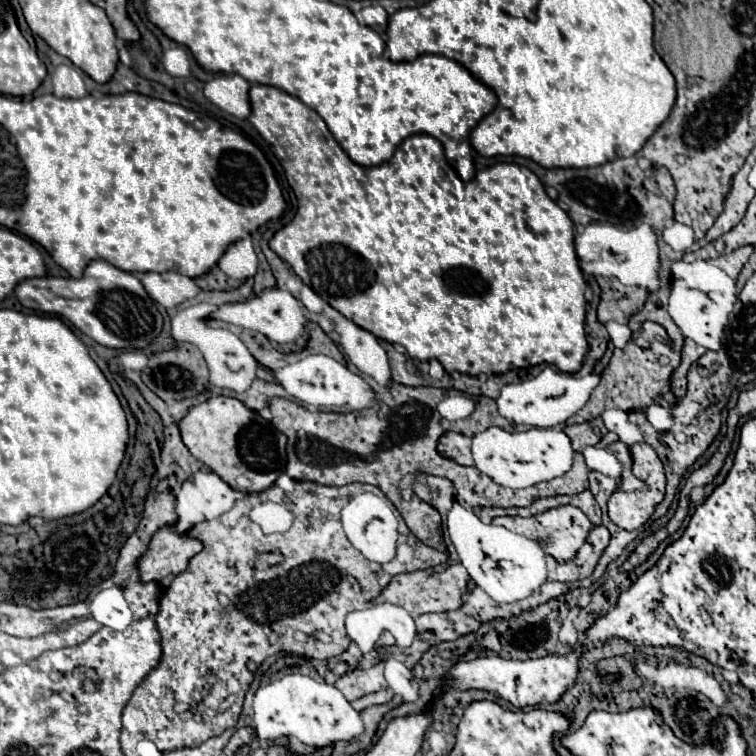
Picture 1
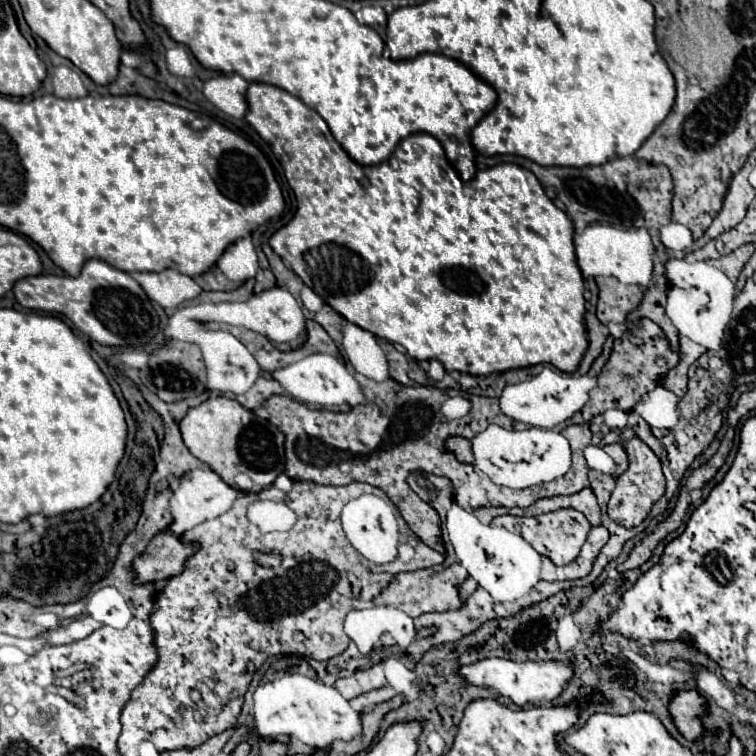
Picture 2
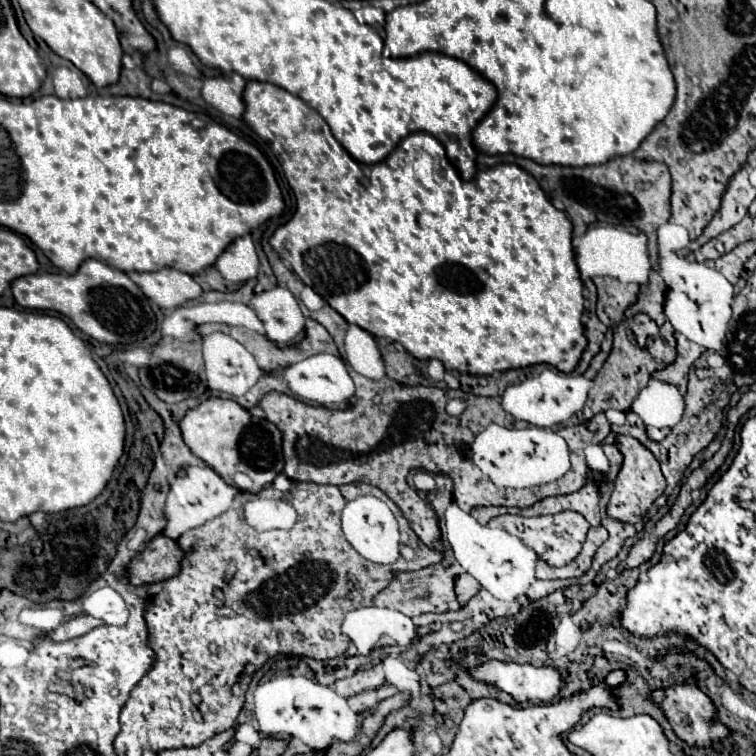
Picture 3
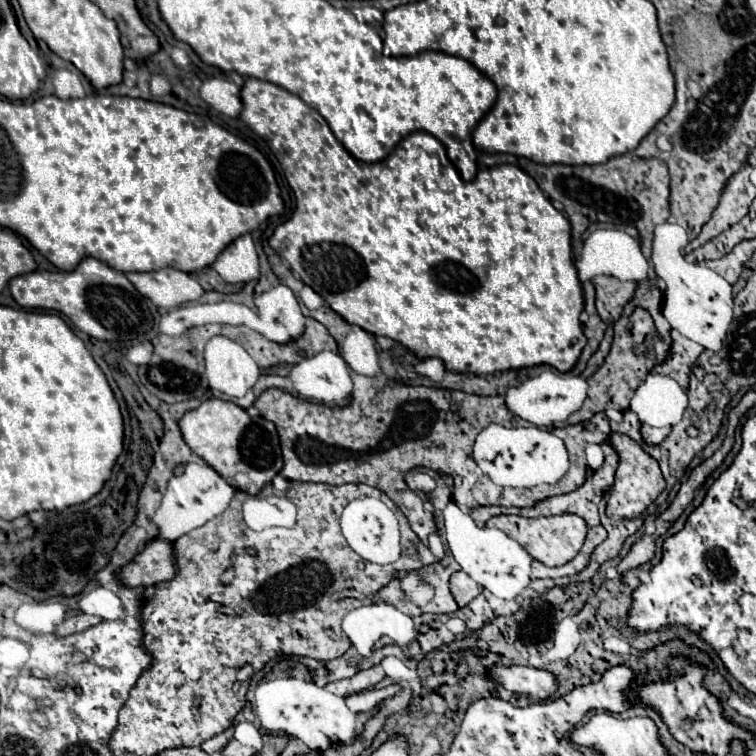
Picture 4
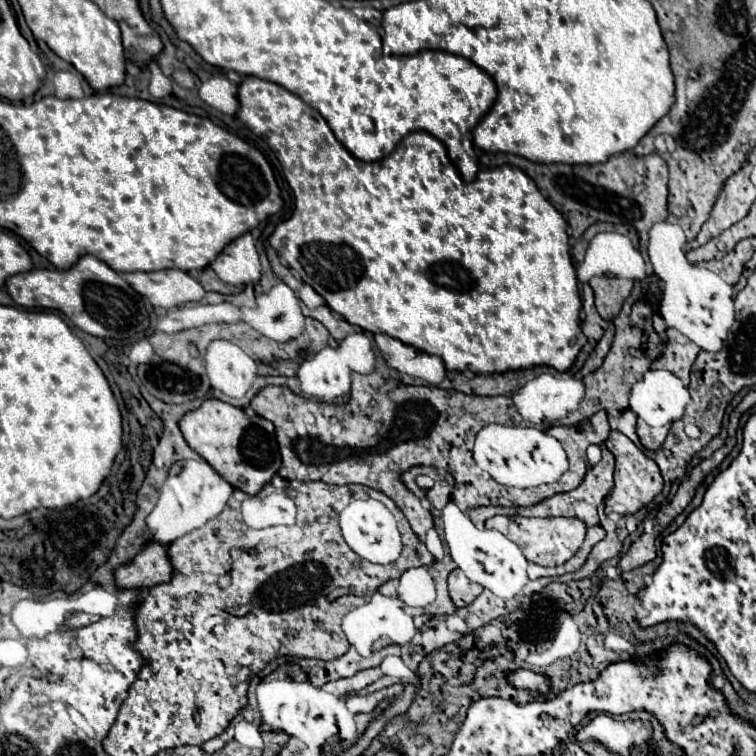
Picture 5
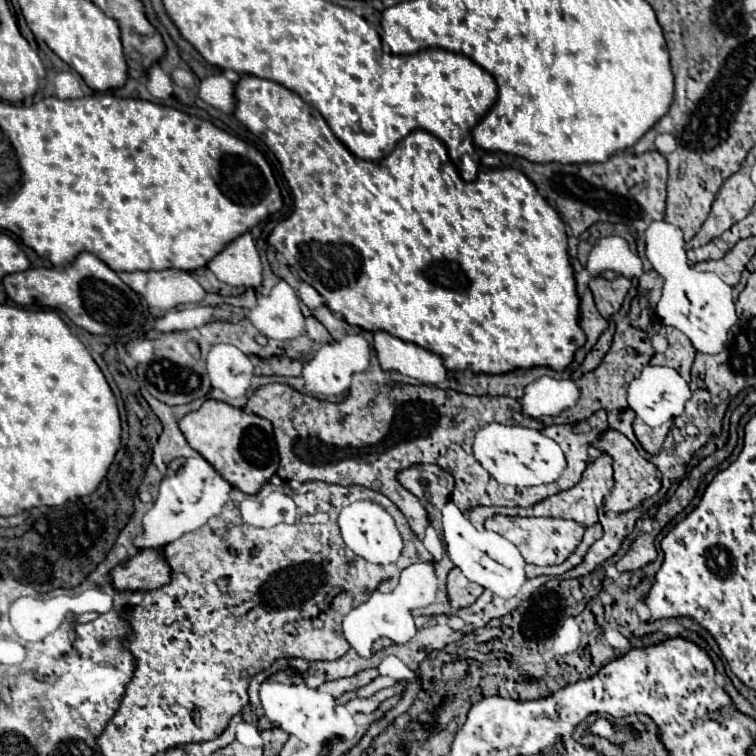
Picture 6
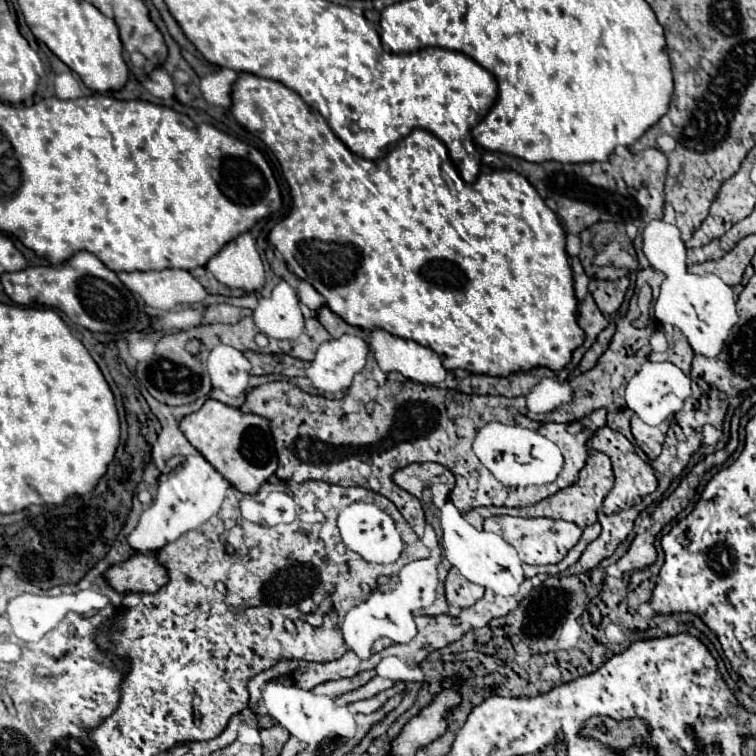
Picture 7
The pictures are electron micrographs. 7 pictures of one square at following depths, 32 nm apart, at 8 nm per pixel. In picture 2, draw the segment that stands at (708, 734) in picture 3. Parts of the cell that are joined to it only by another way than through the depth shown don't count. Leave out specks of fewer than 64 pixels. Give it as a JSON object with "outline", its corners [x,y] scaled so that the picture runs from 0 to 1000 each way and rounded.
{"outline":[[[921,913],[894,915],[886,926],[886,944],[892,950],[894,963],[907,979],[921,979],[929,971],[926,944],[934,939],[931,923]]]}

